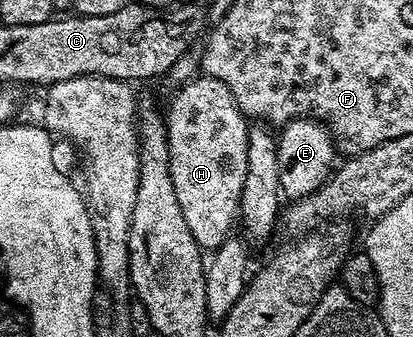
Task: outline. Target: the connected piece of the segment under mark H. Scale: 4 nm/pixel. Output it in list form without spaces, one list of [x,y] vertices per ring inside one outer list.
[[[203,74],[195,75],[191,80],[179,85],[175,89],[172,101],[166,108],[166,123],[168,125],[168,153],[170,154],[170,178],[174,182],[174,194],[178,197],[178,206],[182,206],[182,218],[186,218],[186,226],[190,226],[190,234],[198,242],[202,250],[215,250],[219,248],[223,240],[229,239],[232,223],[237,223],[240,210],[240,199],[242,198],[242,182],[246,182],[246,142],[248,141],[249,121],[234,102],[232,91],[218,78]]]

